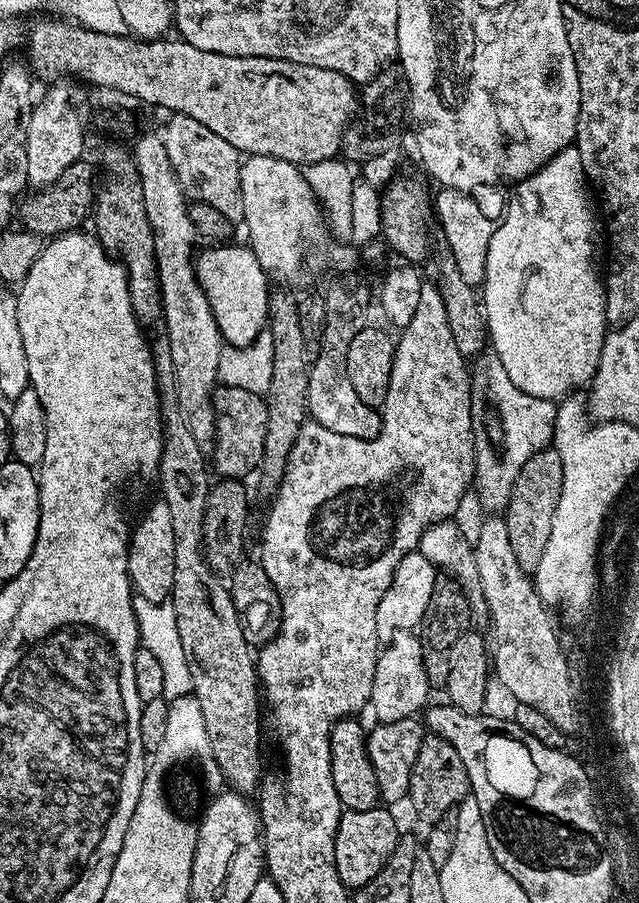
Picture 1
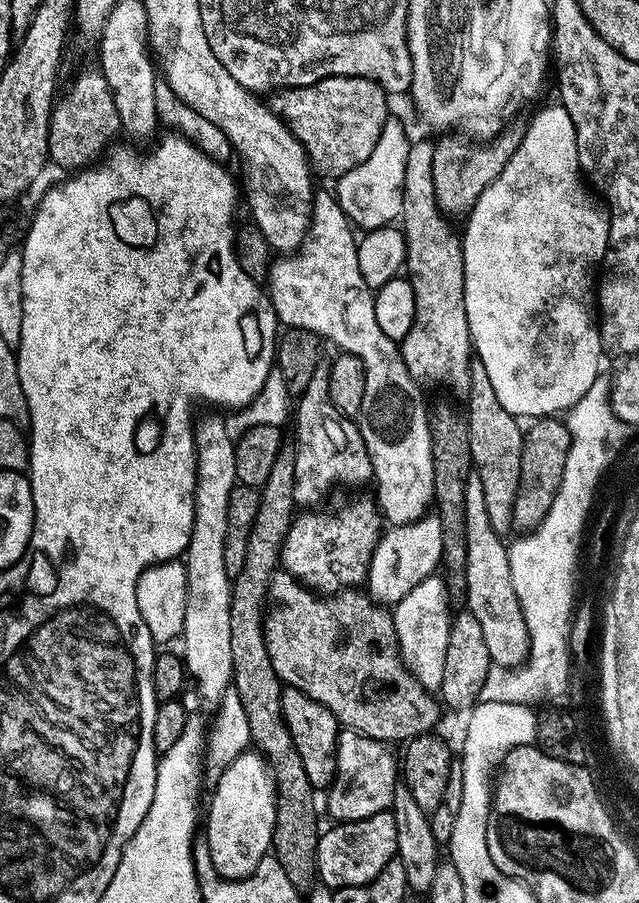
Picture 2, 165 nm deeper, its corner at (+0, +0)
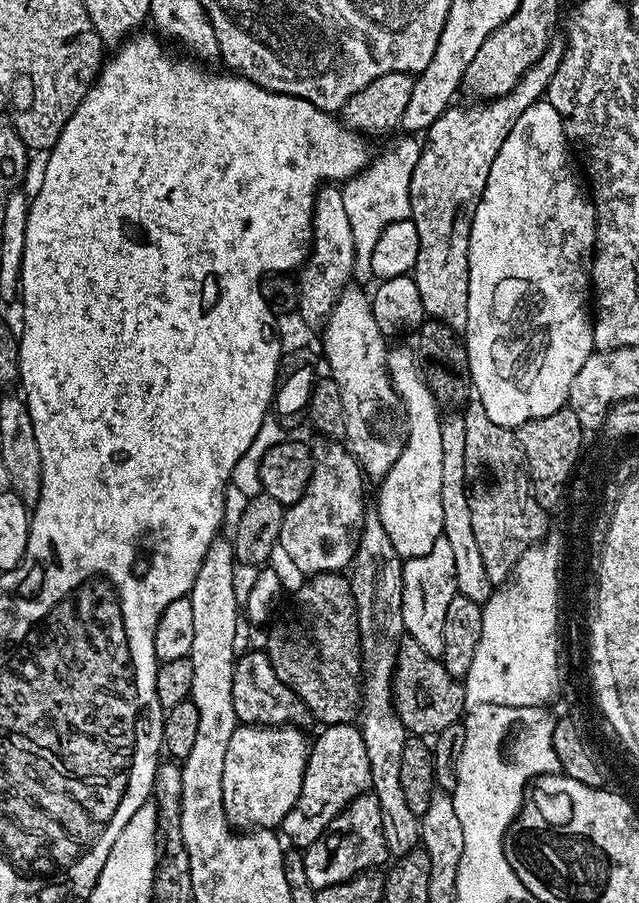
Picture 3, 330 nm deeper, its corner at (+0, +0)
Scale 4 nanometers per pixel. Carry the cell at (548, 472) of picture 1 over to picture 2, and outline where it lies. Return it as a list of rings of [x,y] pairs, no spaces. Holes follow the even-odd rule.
[[[540,418],[529,423],[522,446],[522,474],[518,482],[518,498],[514,498],[513,529],[523,534],[531,532],[546,518],[558,486],[562,486],[562,470],[566,470],[566,454],[570,454],[570,430],[560,418]]]

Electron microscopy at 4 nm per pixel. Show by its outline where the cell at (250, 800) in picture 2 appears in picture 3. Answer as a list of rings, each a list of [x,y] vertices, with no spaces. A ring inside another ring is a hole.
[[[238,726],[234,734],[230,734],[230,746],[226,746],[226,762],[222,766],[222,806],[233,828],[272,830],[283,825],[286,814],[290,814],[290,810],[298,802],[302,778],[306,774],[310,740],[304,735],[295,726]]]

